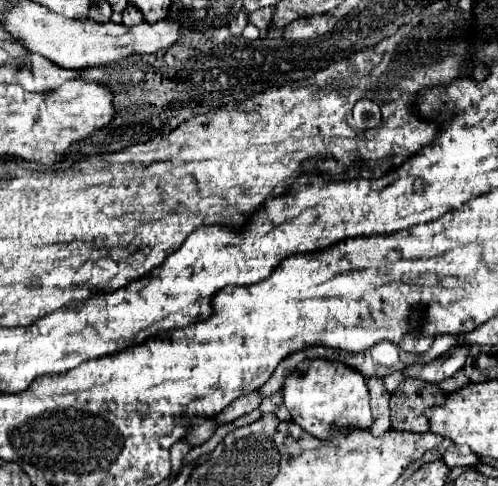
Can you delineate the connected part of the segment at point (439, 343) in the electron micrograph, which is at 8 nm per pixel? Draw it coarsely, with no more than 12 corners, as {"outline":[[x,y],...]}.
{"outline":[[436,336],[434,356],[446,354],[462,336]]}

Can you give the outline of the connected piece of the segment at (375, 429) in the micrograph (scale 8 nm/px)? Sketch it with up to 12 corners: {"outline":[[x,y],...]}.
{"outline":[[368,378],[374,426],[380,436],[390,430],[390,394],[384,378]]}

